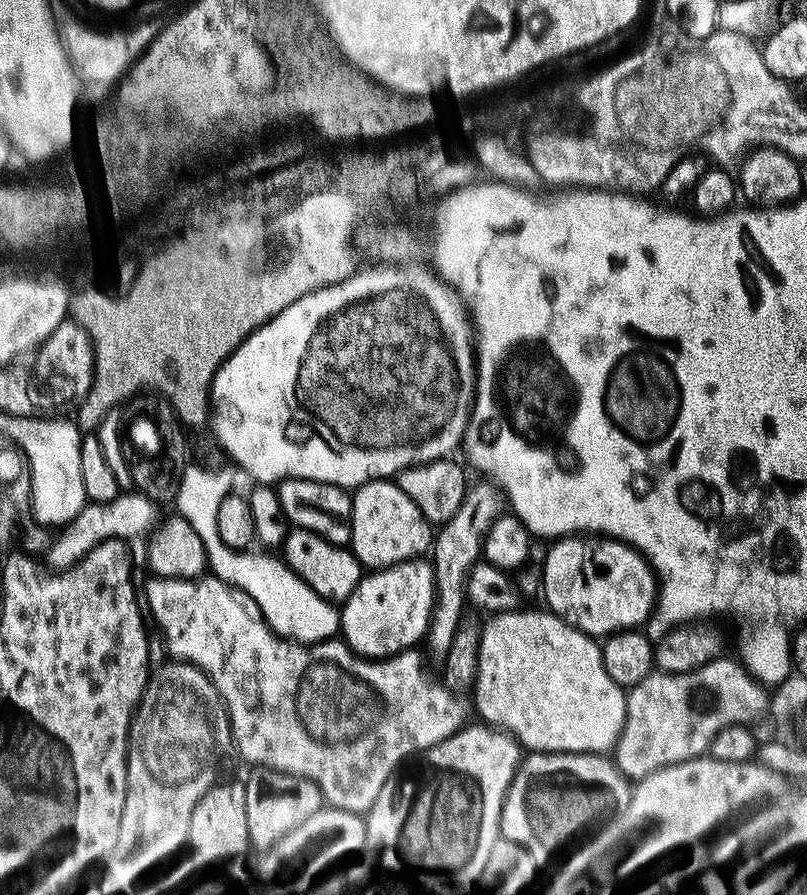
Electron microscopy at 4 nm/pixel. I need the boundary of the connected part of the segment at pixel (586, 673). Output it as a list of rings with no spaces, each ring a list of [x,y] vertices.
[[[541,610],[541,612],[524,611],[498,612],[491,618],[483,621],[480,630],[480,645],[478,646],[477,652],[476,680],[474,685],[476,712],[481,716],[477,717],[485,725],[498,728],[502,732],[507,732],[508,735],[513,736],[517,742],[523,745],[525,749],[531,750],[532,752],[607,753],[615,745],[617,738],[620,737],[628,702],[625,689],[616,684],[614,678],[610,678],[610,674],[606,674],[606,666],[602,666],[600,644],[593,637],[588,636],[585,632],[580,632],[574,626],[570,626],[566,621],[561,620],[559,616],[554,615],[552,612],[547,610]]]

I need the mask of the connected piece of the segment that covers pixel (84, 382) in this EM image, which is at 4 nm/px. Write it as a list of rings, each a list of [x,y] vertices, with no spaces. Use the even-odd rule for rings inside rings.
[[[65,319],[56,330],[44,341],[42,345],[35,349],[36,361],[32,364],[33,380],[28,380],[21,386],[20,408],[24,414],[44,414],[47,408],[72,408],[75,409],[83,400],[92,385],[92,373],[94,371],[94,361],[92,358],[92,340],[86,334],[82,326],[78,326],[75,320]]]

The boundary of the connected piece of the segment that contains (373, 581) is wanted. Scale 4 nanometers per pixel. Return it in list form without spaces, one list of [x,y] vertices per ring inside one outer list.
[[[417,558],[407,560],[401,564],[392,564],[388,568],[369,571],[367,574],[361,575],[358,586],[350,594],[348,600],[343,601],[340,608],[340,632],[342,639],[357,656],[362,656],[366,660],[385,660],[388,656],[396,656],[399,652],[406,652],[417,647],[416,643],[423,641],[428,635],[428,623],[432,617],[432,604],[436,600],[436,584],[434,583],[434,574],[432,573],[431,563],[427,559]]]

